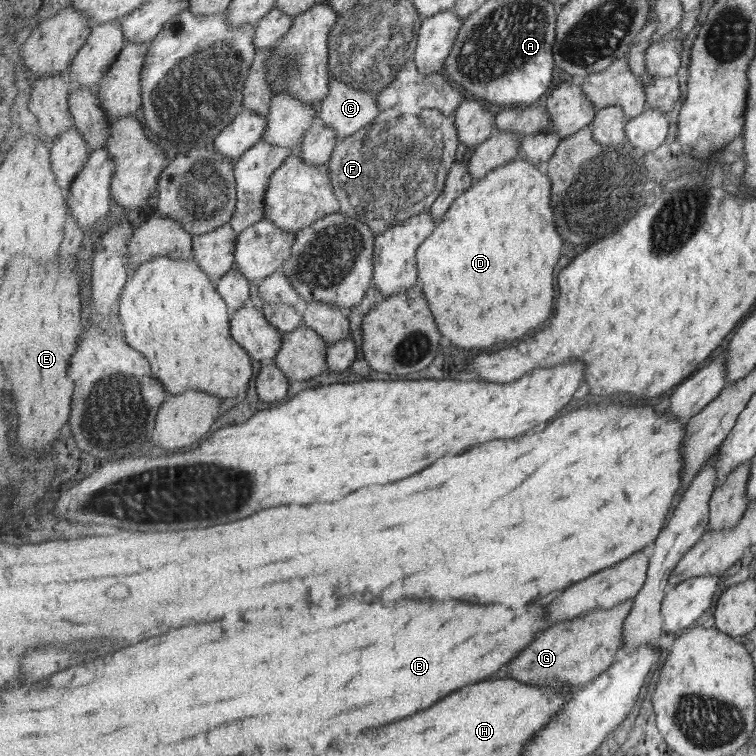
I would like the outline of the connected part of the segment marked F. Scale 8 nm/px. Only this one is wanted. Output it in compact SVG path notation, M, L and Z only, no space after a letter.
M389 108L371 125L339 143L329 162L341 210L358 217L377 233L387 232L405 220L428 212L445 190L460 146L456 117L441 116L435 108L425 112L401 112Z

